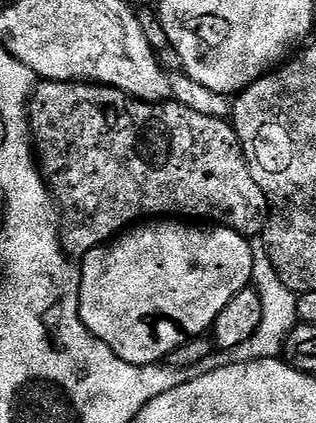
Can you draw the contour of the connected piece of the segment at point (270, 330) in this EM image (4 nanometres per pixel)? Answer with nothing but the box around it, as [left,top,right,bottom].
[201,238,299,372]

